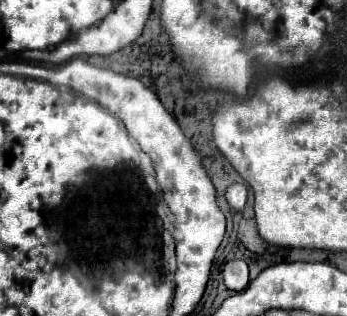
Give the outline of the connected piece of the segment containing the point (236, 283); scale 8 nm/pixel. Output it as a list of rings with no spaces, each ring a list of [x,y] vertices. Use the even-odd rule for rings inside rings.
[[[231,260],[231,262],[227,262],[225,270],[223,270],[223,278],[225,278],[225,286],[229,290],[235,290],[235,292],[245,290],[247,284],[249,284],[247,264],[243,260]]]

